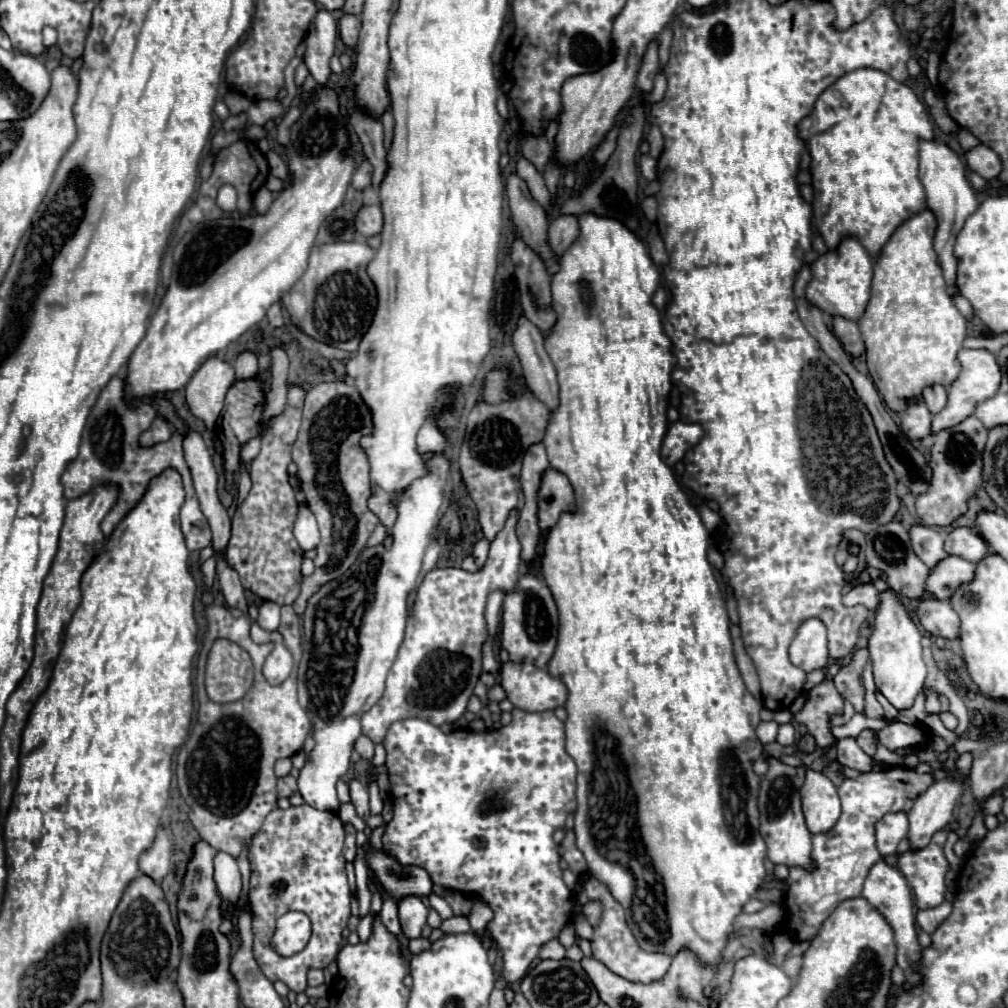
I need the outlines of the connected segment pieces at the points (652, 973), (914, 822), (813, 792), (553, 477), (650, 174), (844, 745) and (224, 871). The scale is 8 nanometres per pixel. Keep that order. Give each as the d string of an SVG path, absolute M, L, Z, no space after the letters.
M589 874L583 876L583 888L589 896L589 900L599 900L603 902L603 920L599 922L599 926L595 928L595 938L591 942L593 946L593 956L603 962L613 974L629 980L629 982L643 982L643 984L649 984L649 982L655 982L655 980L661 980L665 976L665 972L669 970L671 966L671 958L665 956L665 954L651 954L651 952L643 952L639 948L639 944L635 942L631 930L627 928L627 922L625 922L625 914L623 914L623 908L619 906L619 902L615 902L609 894L609 890L599 884L597 880L593 880Z
M961 754L959 760L957 760L957 766L955 766L955 774L953 774L955 778L953 778L953 780L949 780L949 778L947 778L947 780L937 780L933 786L927 788L925 794L921 794L921 796L915 800L913 810L909 812L909 832L907 832L909 850L915 852L915 850L925 848L925 846L931 842L933 834L939 832L939 830L943 830L945 824L951 820L953 808L957 806L957 802L959 802L959 798L961 798L961 790L963 790L963 784L961 784L961 780L959 780L959 776L969 774L969 770L971 770L971 754Z
M807 770L805 784L801 788L803 814L811 834L829 832L841 814L841 804L835 784L821 772Z
M549 468L543 474L543 482L539 488L539 526L541 530L549 530L557 524L563 512L575 510L573 486L565 474Z
M643 154L643 156L639 158L639 168L641 168L641 174L643 174L645 180L655 180L655 178L657 178L655 166L657 166L657 162L655 162L649 154Z
M843 738L837 742L837 762L845 768L855 768L859 772L869 772L871 766L871 758L857 746L855 738Z
M219 852L215 856L215 882L217 882L221 898L227 904L233 904L235 912L239 912L239 896L243 890L241 872L239 872L237 860L225 852Z

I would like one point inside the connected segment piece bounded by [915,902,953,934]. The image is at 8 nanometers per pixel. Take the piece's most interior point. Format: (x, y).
(928, 920)

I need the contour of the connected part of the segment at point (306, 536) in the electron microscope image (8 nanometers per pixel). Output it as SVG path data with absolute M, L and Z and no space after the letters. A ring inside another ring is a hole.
M299 506L299 516L295 522L295 540L299 542L303 552L317 548L319 544L319 528L313 512L307 506Z

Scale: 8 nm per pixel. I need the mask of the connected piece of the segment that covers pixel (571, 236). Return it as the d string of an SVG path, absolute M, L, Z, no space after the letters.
M561 214L549 226L549 244L557 256L561 256L579 236L579 218Z

